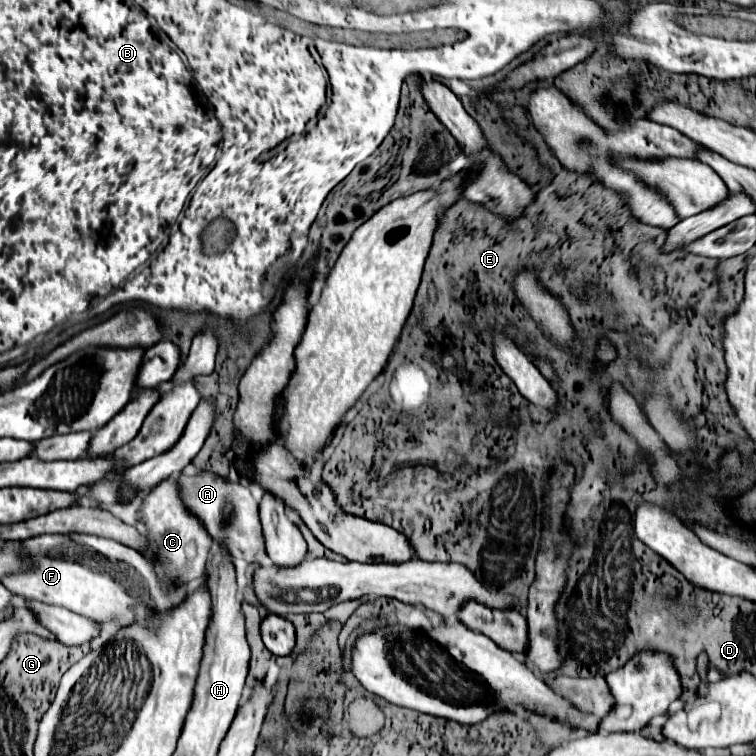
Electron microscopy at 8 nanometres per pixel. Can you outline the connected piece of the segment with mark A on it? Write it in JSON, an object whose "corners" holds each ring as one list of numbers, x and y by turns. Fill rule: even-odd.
{"corners":[[200,471,196,475,182,473,178,477,178,487,182,493,182,503,192,515,202,521,212,541,222,545,234,559,244,559,252,563,264,541,258,521,258,503,254,501,250,489,244,487,238,477,222,477,212,471],[226,507,230,507,228,513]]}

